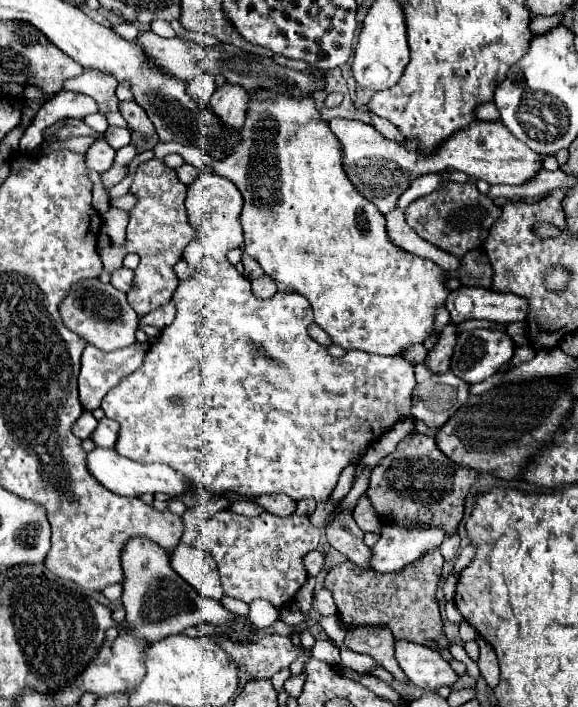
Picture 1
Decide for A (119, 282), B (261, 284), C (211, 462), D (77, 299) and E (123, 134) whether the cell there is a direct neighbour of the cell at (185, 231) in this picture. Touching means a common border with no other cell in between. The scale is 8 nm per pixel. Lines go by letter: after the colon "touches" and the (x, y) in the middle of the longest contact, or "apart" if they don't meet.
A: touches (131, 283)
B: apart
C: touches (189, 223)
D: touches (130, 306)
E: apart

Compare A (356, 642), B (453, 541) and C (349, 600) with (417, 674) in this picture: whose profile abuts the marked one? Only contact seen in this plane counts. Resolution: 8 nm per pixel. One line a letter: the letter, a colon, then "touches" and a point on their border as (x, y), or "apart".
A: touches (398, 662)
B: apart
C: touches (410, 641)

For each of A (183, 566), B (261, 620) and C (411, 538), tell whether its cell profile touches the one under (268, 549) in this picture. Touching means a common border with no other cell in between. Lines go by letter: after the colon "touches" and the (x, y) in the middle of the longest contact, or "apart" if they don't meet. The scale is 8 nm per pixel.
A: touches (216, 565)
B: touches (268, 601)
C: apart

